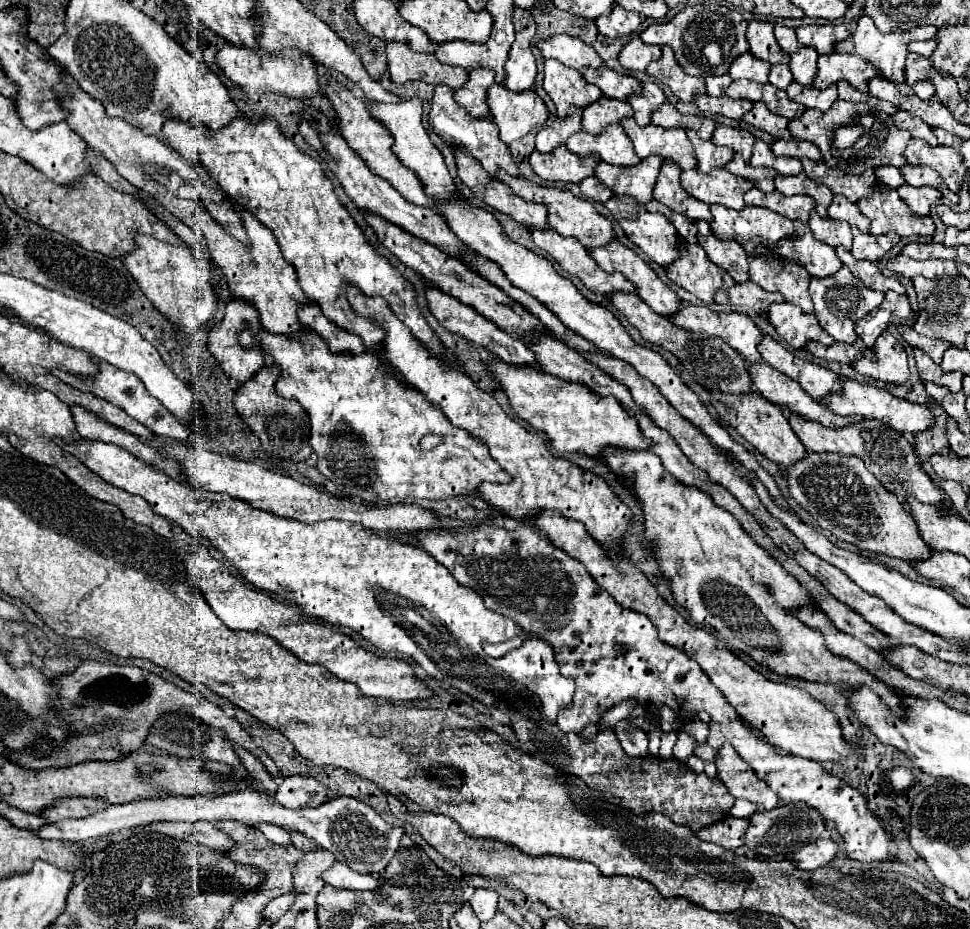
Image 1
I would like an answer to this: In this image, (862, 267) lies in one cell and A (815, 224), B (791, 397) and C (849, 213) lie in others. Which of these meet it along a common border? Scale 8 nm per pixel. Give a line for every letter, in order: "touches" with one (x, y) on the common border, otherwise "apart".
A: touches (843, 247)
B: apart
C: apart

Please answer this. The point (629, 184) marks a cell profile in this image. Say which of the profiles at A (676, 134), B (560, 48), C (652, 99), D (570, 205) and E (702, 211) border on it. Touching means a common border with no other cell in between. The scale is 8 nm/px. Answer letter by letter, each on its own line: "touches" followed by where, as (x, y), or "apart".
A: touches (653, 156)
B: apart
C: apart
D: apart
E: touches (656, 179)

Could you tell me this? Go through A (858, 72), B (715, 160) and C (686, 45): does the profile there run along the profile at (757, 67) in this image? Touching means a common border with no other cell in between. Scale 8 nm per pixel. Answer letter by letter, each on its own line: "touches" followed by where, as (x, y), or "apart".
A: apart
B: apart
C: touches (736, 57)

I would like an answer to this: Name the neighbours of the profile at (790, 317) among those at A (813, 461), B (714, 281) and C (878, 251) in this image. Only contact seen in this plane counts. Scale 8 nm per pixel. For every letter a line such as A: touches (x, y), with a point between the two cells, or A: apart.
A: apart
B: apart
C: apart

